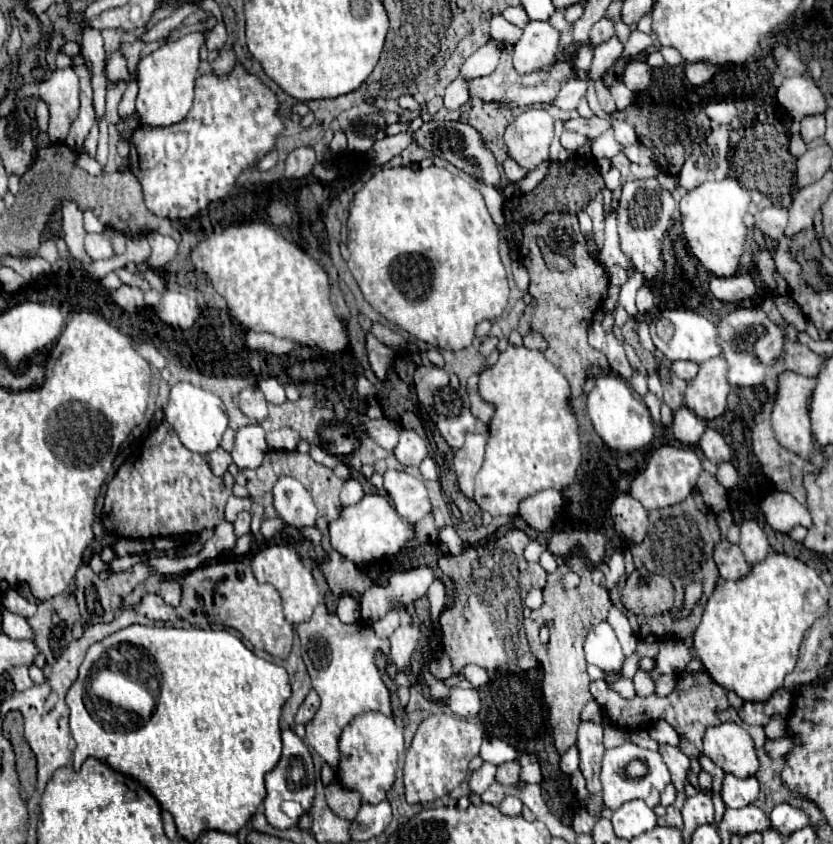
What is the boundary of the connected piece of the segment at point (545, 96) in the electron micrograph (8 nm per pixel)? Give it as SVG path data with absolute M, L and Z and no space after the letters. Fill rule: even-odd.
M504 47L502 57L500 57L500 65L496 67L496 71L488 77L480 77L470 81L470 95L472 97L480 97L484 101L496 101L502 105L552 105L554 99L558 97L562 85L574 77L574 71L568 63L564 63L562 59L556 61L550 71L548 69L538 69L534 73L528 75L518 75L512 67L512 47Z

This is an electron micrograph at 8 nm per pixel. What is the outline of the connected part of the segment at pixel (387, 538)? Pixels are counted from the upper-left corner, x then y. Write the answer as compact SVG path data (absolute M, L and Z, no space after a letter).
M364 495L360 503L344 507L340 517L330 523L330 543L344 559L362 565L382 557L396 555L404 543L414 535L414 525L400 517L396 509L382 495Z

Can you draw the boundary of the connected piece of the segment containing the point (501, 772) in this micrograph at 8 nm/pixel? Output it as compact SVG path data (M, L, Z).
M502 763L498 767L498 773L496 773L496 781L502 783L502 785L518 785L520 777L518 777L518 763Z

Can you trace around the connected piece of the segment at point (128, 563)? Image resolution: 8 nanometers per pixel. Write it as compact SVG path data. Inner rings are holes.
M126 555L126 557L120 557L120 559L114 559L112 563L110 563L110 571L124 571L124 569L128 569L128 567L132 567L134 563L138 563L140 561L140 557L138 555Z

